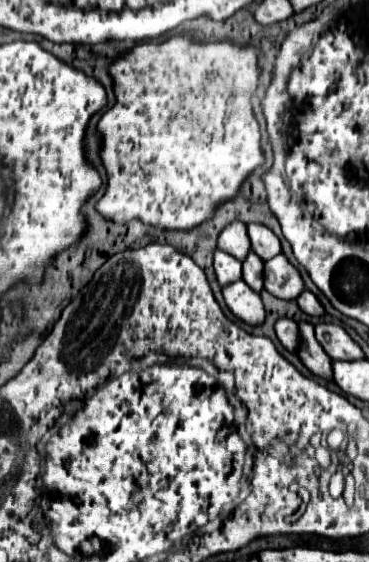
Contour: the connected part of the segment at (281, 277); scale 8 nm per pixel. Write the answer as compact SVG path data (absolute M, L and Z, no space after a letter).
M280 253L264 261L264 289L280 299L296 299L302 293L304 283L300 273Z

